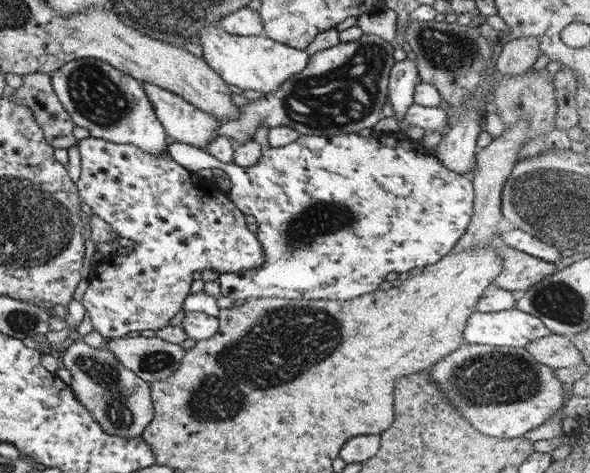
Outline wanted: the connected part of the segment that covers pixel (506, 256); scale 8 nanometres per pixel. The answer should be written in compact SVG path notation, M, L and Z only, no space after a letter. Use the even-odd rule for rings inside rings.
M509 246L500 247L498 254L503 258L503 270L493 285L507 291L529 291L541 280L558 272L555 263L534 258Z

